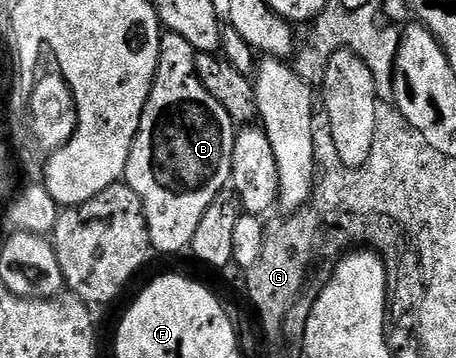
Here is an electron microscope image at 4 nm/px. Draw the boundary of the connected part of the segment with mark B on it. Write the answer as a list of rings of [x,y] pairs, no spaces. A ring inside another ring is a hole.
[[[171,32],[161,33],[160,36],[160,55],[158,56],[158,68],[156,75],[152,81],[152,91],[146,100],[146,108],[142,112],[142,120],[140,127],[136,133],[136,139],[132,145],[132,151],[128,157],[128,163],[124,169],[123,181],[138,196],[138,200],[144,209],[144,219],[148,225],[148,241],[151,249],[156,250],[160,254],[180,254],[191,247],[194,240],[194,231],[198,229],[198,224],[202,220],[202,212],[206,212],[206,208],[210,208],[210,204],[214,204],[214,200],[225,190],[232,180],[231,162],[234,160],[234,148],[236,135],[238,133],[237,123],[232,121],[232,117],[226,112],[226,108],[222,108],[222,104],[218,104],[218,100],[214,100],[214,96],[210,96],[210,92],[206,92],[206,88],[202,88],[202,80],[196,71],[197,52],[190,43],[186,41],[186,36],[178,36]]]

